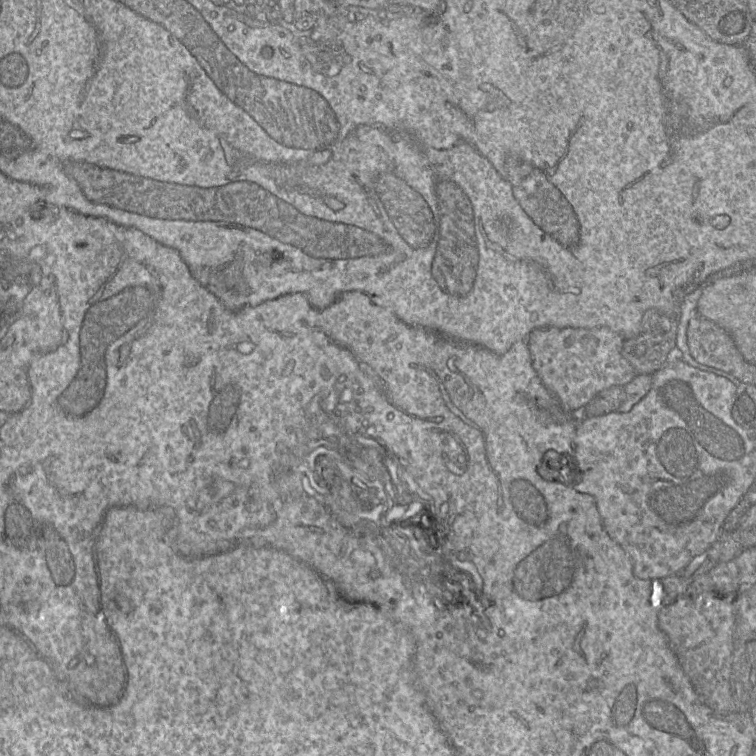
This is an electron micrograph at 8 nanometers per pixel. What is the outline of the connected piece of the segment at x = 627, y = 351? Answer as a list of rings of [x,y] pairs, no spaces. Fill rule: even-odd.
[[[648,309],[642,318],[641,333],[623,341],[622,355],[638,374],[653,374],[666,364],[668,355],[676,346],[677,319],[669,317],[657,309]]]

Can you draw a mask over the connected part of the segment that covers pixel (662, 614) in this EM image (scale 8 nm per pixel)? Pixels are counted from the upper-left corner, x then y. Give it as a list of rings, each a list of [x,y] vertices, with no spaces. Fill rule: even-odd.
[[[734,560],[718,562],[709,572],[690,582],[687,590],[675,601],[663,604],[658,611],[658,626],[695,691],[704,704],[719,713],[737,711],[731,694],[730,676],[736,626],[736,599],[742,592],[739,570]]]

